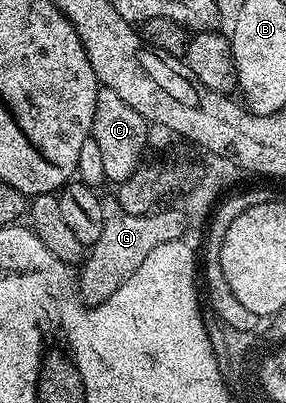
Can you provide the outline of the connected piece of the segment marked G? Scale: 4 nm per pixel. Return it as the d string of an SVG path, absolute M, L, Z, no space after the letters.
M102 197L103 204L103 232L99 240L86 253L83 265L79 270L79 297L87 306L97 306L107 296L111 296L147 260L147 252L159 248L159 244L171 240L182 240L187 231L182 227L182 219L179 214L174 214L172 209L158 208L152 214L143 216L131 216L131 212L123 212L119 208L116 197Z

